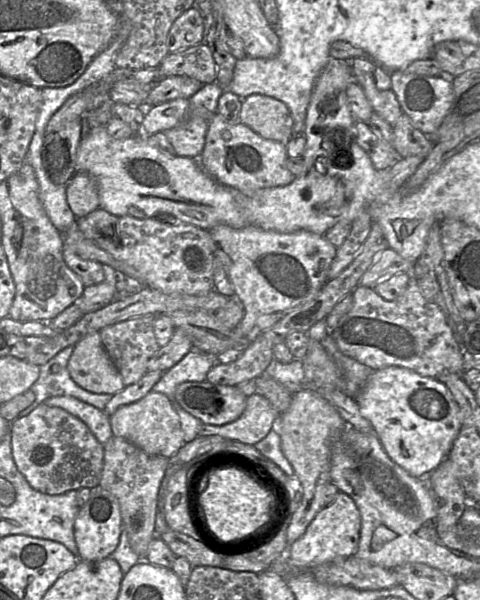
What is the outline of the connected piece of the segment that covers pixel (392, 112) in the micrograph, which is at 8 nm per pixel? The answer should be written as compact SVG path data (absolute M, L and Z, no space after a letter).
M354 75L353 78L363 89L374 112L391 126L395 125L404 112L393 91L379 90L368 79L357 79Z

